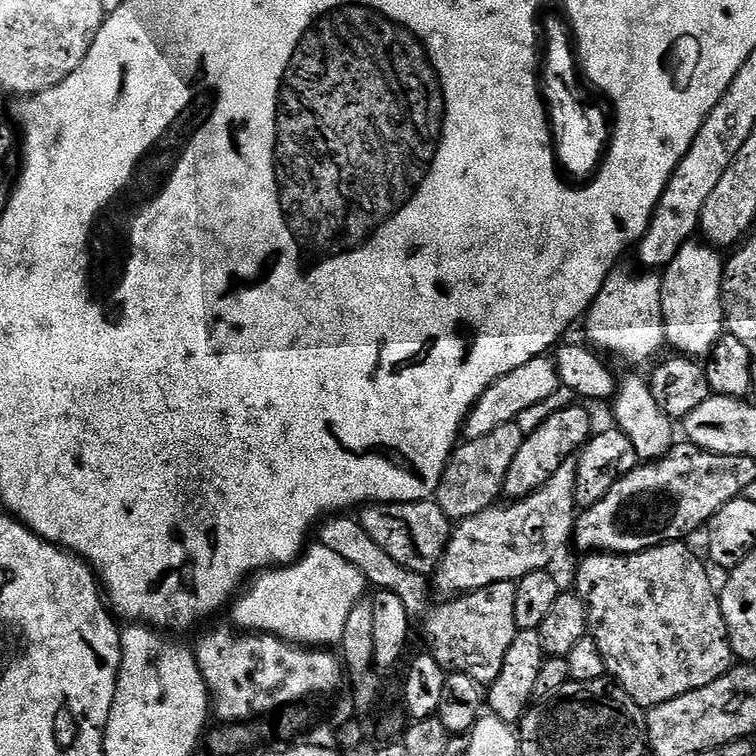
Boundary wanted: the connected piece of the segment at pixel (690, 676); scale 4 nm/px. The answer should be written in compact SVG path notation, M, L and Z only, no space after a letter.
M684 542L659 544L648 548L645 552L635 552L625 556L621 556L619 552L588 554L583 557L584 561L576 568L574 591L588 607L588 632L596 639L598 648L602 650L605 673L624 688L626 694L630 694L630 698L634 698L634 702L638 702L645 710L658 706L662 702L670 702L670 698L682 698L682 694L690 694L690 690L702 690L702 686L710 686L710 682L722 678L722 674L726 674L734 666L732 647L728 641L726 622L722 618L717 585L712 585L712 580L708 577L707 570L704 569L705 561L703 559L700 561L686 545L687 543Z

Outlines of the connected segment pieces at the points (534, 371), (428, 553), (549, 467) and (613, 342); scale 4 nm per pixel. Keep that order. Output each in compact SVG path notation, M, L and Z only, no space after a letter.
M547 355L536 356L530 362L526 362L526 366L518 366L518 370L498 378L498 382L494 382L484 391L482 398L472 407L472 412L462 429L463 439L469 441L483 438L492 430L498 429L498 426L516 422L522 410L538 406L538 402L546 402L546 398L557 395L561 388L555 359Z
M433 499L408 504L377 502L365 505L358 519L370 534L370 538L373 538L394 562L427 576L433 575L440 567L454 527L451 519Z
M580 402L576 404L565 403L557 412L550 414L534 434L524 437L522 446L518 449L518 454L511 462L508 473L506 473L503 495L509 501L521 500L530 494L534 494L550 478L554 478L554 470L562 466L562 462L573 459L580 449L592 439L594 427L592 428L592 416L587 412L585 405Z
M644 274L648 276L609 276L607 282L602 286L598 298L588 309L586 325L588 324L587 343L593 349L601 353L613 352L624 360L648 360L651 356L661 355L660 347L665 347L664 319L662 318L662 286L660 276L656 274Z

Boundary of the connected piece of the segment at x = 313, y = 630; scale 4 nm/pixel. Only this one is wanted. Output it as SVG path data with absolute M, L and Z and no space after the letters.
M319 546L312 547L309 547L295 562L265 570L247 585L248 596L241 595L230 608L233 620L231 623L239 631L264 632L268 635L282 637L292 644L302 644L311 648L330 644L339 645L350 612L357 602L365 597L368 583L360 570L348 564L346 558L338 558L334 550L326 550Z

